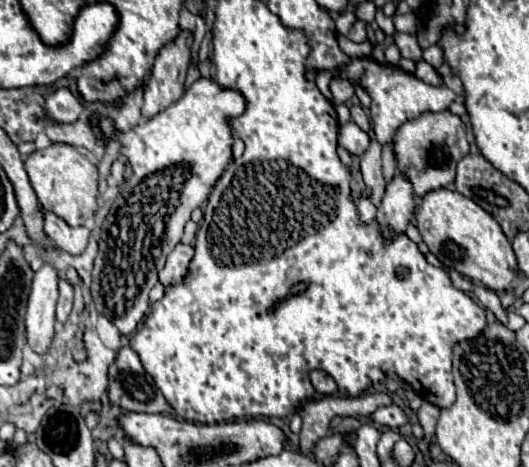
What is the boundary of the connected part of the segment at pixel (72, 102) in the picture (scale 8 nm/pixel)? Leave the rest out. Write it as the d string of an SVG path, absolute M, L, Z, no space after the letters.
M62 87L46 97L46 111L58 123L74 123L84 111L84 103L68 87Z

